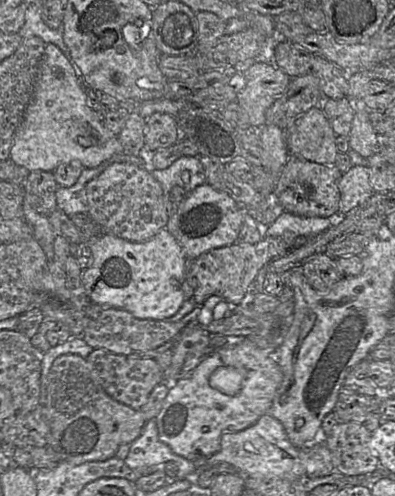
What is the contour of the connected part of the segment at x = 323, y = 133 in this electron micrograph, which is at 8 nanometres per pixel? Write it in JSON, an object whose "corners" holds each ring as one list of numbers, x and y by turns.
{"corners":[[313,107,299,115,284,131,290,155,335,166,336,134,322,108]]}

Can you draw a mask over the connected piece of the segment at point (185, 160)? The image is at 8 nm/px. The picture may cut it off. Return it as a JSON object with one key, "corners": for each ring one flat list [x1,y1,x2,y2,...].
{"corners":[[146,152,144,168,151,172,163,189,163,202,168,212,172,213,170,191,174,186,181,186,190,193,197,186,206,183,204,169,199,156,181,156,168,168,155,169,152,165,154,152]]}

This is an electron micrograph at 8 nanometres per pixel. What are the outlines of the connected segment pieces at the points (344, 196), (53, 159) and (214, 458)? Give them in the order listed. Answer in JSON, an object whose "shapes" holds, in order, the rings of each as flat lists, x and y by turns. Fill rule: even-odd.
{"shapes":[[[352,166,342,173,339,180,340,207,338,214,345,215,368,200,374,193,370,184,370,170,364,166]],[[53,43,46,44,33,95,13,138,10,159,29,171,53,172,58,166,73,160,80,161,84,168,96,168,114,155,121,153,124,152,118,135,114,135,105,128,87,104,87,93,81,87,70,61,58,46]],[[265,414,262,417,260,417,259,420,255,424,251,425,250,427,248,427,246,429,243,429,238,432,224,433,221,436,220,450,217,453,210,456,207,460,196,460,196,461,206,461,205,464,202,464,201,466,199,466,198,469,211,468,212,466,214,466,215,464,217,464,219,462,228,462,228,463,231,463,232,465,234,465,244,475,244,477,250,477,250,476,252,476,252,477,273,477,273,478,283,478,283,479,288,479,288,480,302,480,306,477,306,470,299,458,299,449,300,448,297,448,296,446,294,446,292,444,292,442,290,441,283,424,278,419,273,417,272,415]]]}

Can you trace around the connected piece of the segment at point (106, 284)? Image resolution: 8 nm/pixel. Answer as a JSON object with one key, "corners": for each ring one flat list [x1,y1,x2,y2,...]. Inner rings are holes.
{"corners":[[59,208,48,218,54,230,70,243,87,243,90,246,90,267,83,270,82,282,92,304,123,309,138,319,159,321,164,321,179,311,185,301,182,286,186,280,187,256,166,228,146,241,132,242,112,235,86,238,71,218]]}

